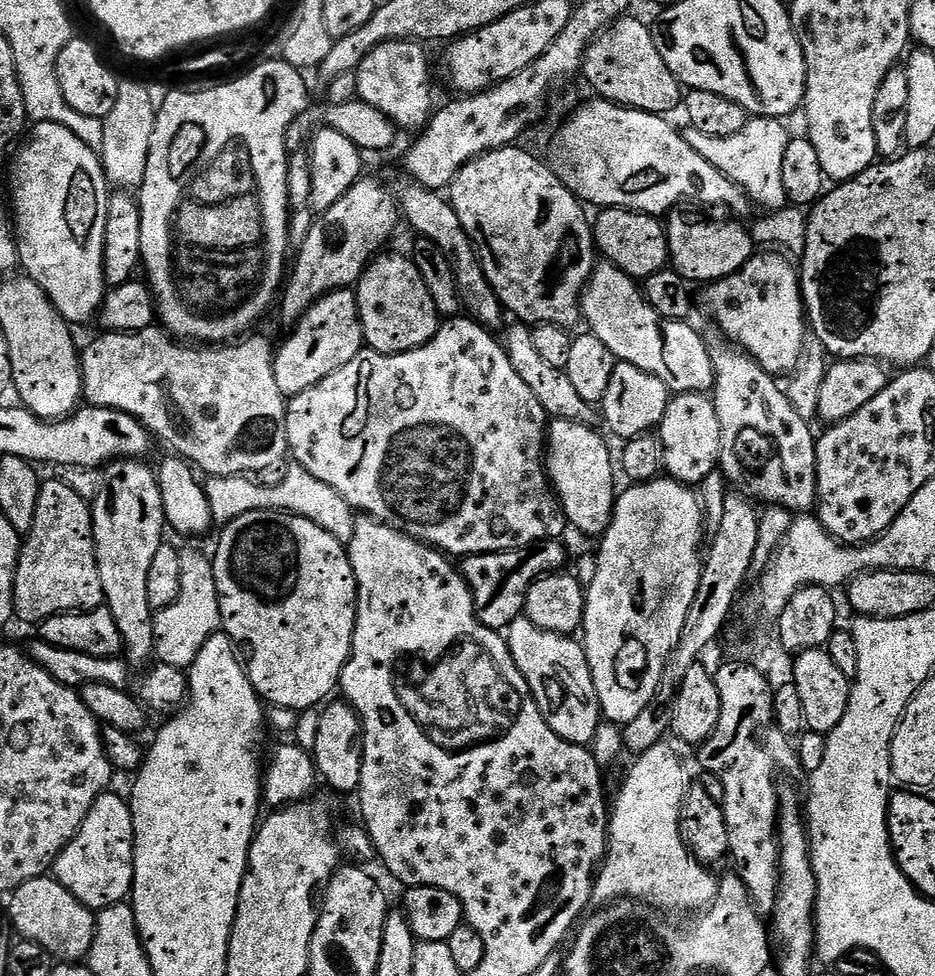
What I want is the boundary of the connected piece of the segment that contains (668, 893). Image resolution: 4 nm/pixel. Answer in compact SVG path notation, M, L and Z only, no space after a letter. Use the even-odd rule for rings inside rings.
M661 742L654 745L654 747L639 753L635 757L636 760L632 764L632 769L628 772L628 777L624 780L624 785L620 788L620 793L617 794L616 800L614 796L614 803L610 808L610 819L608 821L608 851L604 853L603 861L594 877L592 886L591 903L596 906L603 906L612 903L613 900L641 900L644 904L651 904L654 908L659 908L665 914L671 912L696 912L707 909L708 905L712 903L712 899L716 897L716 889L718 887L717 877L711 876L709 869L705 865L700 864L693 856L686 850L686 846L680 837L678 830L678 818L680 817L680 807L682 806L682 798L684 797L684 789L686 781L684 781L684 768L680 765L680 756L674 749L668 745L668 742Z

